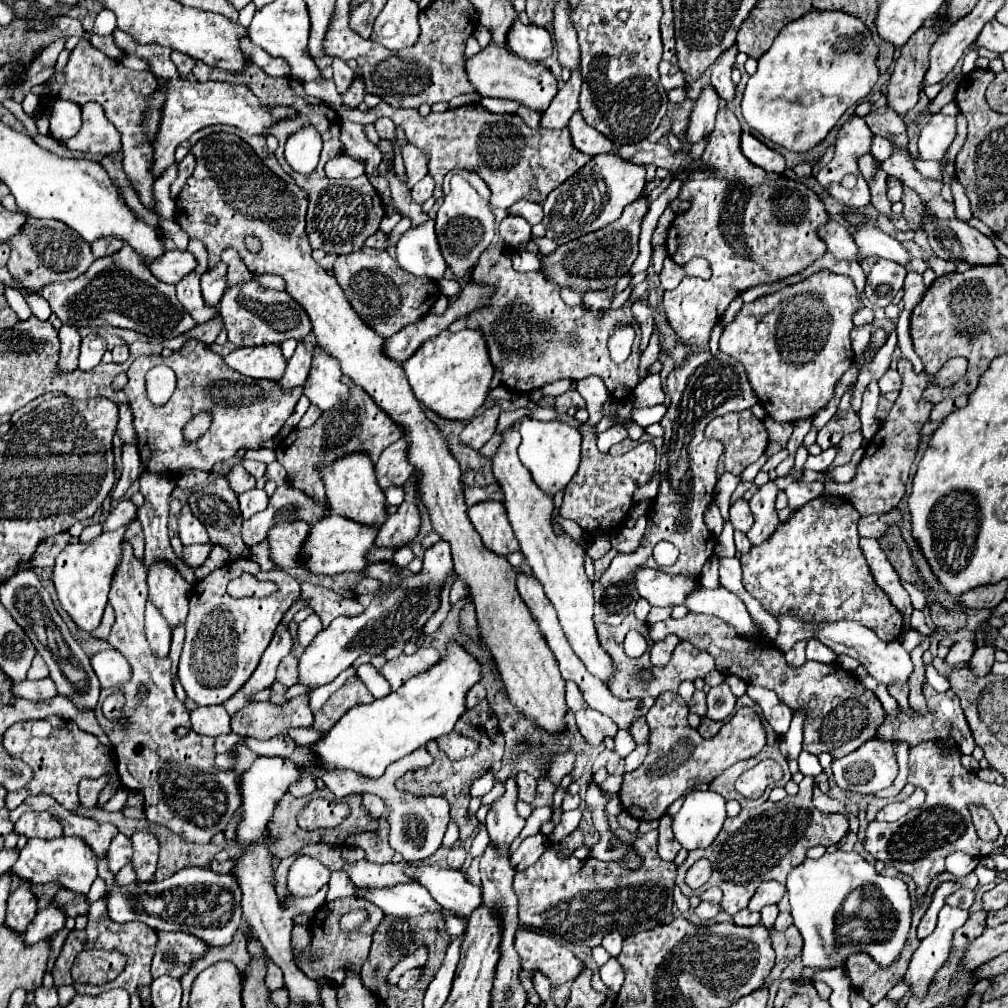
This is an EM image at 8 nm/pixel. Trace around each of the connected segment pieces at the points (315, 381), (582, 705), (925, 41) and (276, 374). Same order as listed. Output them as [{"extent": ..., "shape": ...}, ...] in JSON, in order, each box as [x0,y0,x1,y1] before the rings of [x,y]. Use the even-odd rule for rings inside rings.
[{"extent":[303,355,349,411],"shape":[[[313,355],[309,377],[303,383],[303,395],[321,411],[327,411],[333,405],[345,403],[349,399],[349,391],[341,383],[341,369],[337,359],[331,355]]]},{"extent":[565,683,619,747],"shape":[[[567,683],[565,687],[567,691],[567,707],[575,713],[575,721],[579,727],[579,733],[583,735],[583,739],[597,747],[601,745],[607,737],[615,737],[615,733],[619,731],[619,727],[605,715],[601,715],[599,711],[587,707],[587,703],[581,697],[581,691],[575,683]]]},{"extent":[887,27,937,115],"shape":[[[921,27],[905,45],[895,63],[887,85],[887,105],[897,113],[905,115],[917,105],[921,81],[929,65],[929,49],[937,39],[937,31]]]},{"extent":[223,345,285,381],"shape":[[[259,345],[259,347],[237,347],[227,357],[223,357],[229,369],[253,377],[279,381],[285,373],[285,359],[279,345]]]}]

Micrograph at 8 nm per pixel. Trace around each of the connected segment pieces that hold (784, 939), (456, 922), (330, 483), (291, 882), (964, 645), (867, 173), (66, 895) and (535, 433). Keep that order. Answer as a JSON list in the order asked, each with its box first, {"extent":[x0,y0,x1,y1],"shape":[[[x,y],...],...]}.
[{"extent":[763,925,803,989],"shape":[[[791,925],[785,931],[771,929],[771,947],[775,951],[775,967],[771,969],[771,975],[767,977],[767,983],[763,985],[763,989],[769,989],[773,981],[779,979],[781,971],[801,953],[803,937],[799,935],[799,929],[795,925]]]},{"extent":[443,915,465,939],"shape":[[[443,915],[443,919],[445,919],[446,931],[449,933],[451,939],[457,937],[457,935],[463,931],[463,927],[465,927],[465,921],[463,921],[463,919],[457,919],[457,917],[445,917],[445,915]]]},{"extent":[321,453,387,527],"shape":[[[353,453],[347,455],[339,461],[335,461],[331,467],[321,469],[325,489],[327,489],[327,499],[331,505],[331,511],[335,515],[343,515],[355,523],[377,523],[381,527],[387,519],[387,503],[385,503],[385,493],[377,485],[373,463],[365,453]]]},{"extent":[287,857,329,897],"shape":[[[297,857],[289,867],[287,887],[295,897],[315,895],[327,883],[329,883],[329,869],[313,857]]]},{"extent":[945,637,975,665],"shape":[[[963,637],[963,639],[959,639],[959,641],[951,647],[951,651],[949,651],[949,655],[947,655],[947,659],[945,659],[945,661],[947,661],[949,665],[969,663],[969,661],[971,661],[973,651],[975,651],[975,643],[973,643],[973,639]]]},{"extent":[858,154,876,182],"shape":[[[871,154],[862,155],[858,159],[859,170],[867,182],[873,179],[875,164],[876,160]]]},{"extent":[51,889,89,917],"shape":[[[59,889],[55,893],[55,897],[51,899],[53,905],[57,905],[59,909],[65,911],[67,917],[77,917],[77,915],[85,915],[89,911],[89,903],[85,899],[85,895],[67,891],[67,889]]]},{"extent":[519,419,581,495],"shape":[[[523,419],[521,421],[521,445],[519,445],[519,459],[531,471],[535,483],[555,495],[563,491],[571,477],[579,469],[581,461],[581,433],[565,421],[539,421],[539,419]]]}]

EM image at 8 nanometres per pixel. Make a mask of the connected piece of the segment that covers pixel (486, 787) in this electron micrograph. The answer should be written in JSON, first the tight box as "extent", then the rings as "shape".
{"extent":[470,771,494,798],"shape":[[[487,771],[483,776],[473,782],[470,790],[471,798],[486,795],[493,788],[494,781],[493,773]]]}

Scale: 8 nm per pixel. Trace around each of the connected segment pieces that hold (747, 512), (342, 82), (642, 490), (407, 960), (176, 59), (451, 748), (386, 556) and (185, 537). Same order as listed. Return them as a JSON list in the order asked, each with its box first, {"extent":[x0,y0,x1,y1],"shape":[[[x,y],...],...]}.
[{"extent":[731,499,753,533],"shape":[[[737,499],[731,509],[731,525],[743,533],[747,533],[751,529],[751,523],[753,523],[753,515],[751,515],[751,509],[749,509],[749,503],[747,499]]]},{"extent":[333,59,355,95],"shape":[[[333,59],[333,81],[335,81],[337,91],[339,91],[341,95],[349,89],[349,85],[353,83],[353,79],[355,79],[355,71],[349,69],[345,61]]]},{"extent":[633,468,660,503],"shape":[[[656,468],[654,476],[649,480],[650,484],[639,487],[633,494],[633,501],[635,503],[642,500],[653,500],[659,490],[660,479],[659,470]]]},{"extent":[387,947,427,985],"shape":[[[421,947],[417,949],[413,954],[405,953],[403,959],[389,972],[387,976],[387,982],[389,985],[398,983],[399,977],[407,971],[407,969],[419,968],[427,959],[427,951]]]},{"extent":[171,51,195,75],"shape":[[[177,51],[171,53],[171,61],[177,65],[177,71],[179,71],[181,75],[189,75],[191,69],[193,69],[193,65],[195,65],[195,59],[191,59],[189,55],[177,53]]]},{"extent":[435,731,477,759],"shape":[[[451,731],[449,735],[443,735],[439,739],[435,739],[439,749],[445,751],[449,755],[449,759],[461,759],[465,755],[471,755],[477,751],[477,743],[457,731]]]},{"extent":[365,547,395,563],"shape":[[[371,547],[371,549],[365,553],[365,557],[367,557],[369,563],[379,563],[379,561],[391,561],[391,559],[393,559],[393,553],[395,553],[395,551],[391,551],[391,549]]]},{"extent":[179,505,209,545],"shape":[[[183,505],[181,515],[179,515],[179,537],[183,545],[193,545],[193,543],[209,543],[207,529],[203,523],[189,511],[187,505]]]}]

